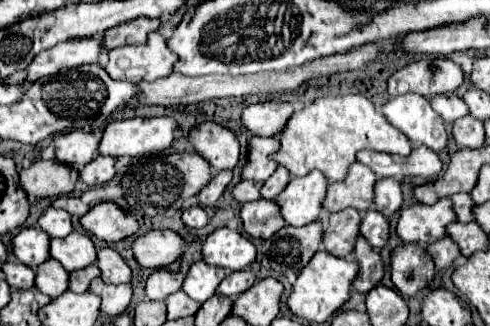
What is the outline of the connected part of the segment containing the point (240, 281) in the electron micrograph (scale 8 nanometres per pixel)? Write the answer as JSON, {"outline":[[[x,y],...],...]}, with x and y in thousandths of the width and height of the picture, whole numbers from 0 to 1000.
{"outline":[[[488,828],[459,847],[459,859],[443,877],[443,902],[484,914],[492,896],[512,883],[520,865],[520,840],[512,828]]]}

